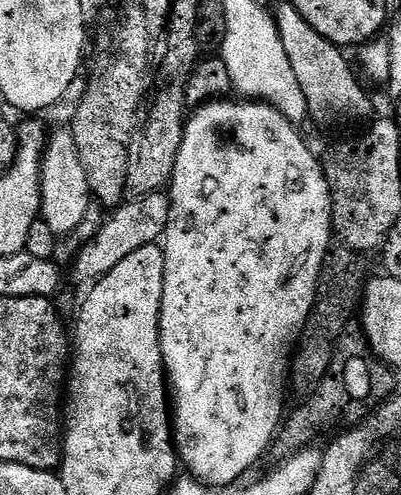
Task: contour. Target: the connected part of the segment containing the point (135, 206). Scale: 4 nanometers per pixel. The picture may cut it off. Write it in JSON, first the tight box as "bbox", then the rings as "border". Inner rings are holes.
{"bbox":[73,191,170,285],"border":[[[153,191],[150,195],[139,195],[113,208],[105,216],[102,228],[96,233],[91,243],[83,243],[82,252],[73,260],[74,279],[78,283],[93,285],[124,257],[136,253],[136,249],[144,249],[144,245],[158,243],[165,236],[166,222],[170,220],[170,196],[162,191]]]}

